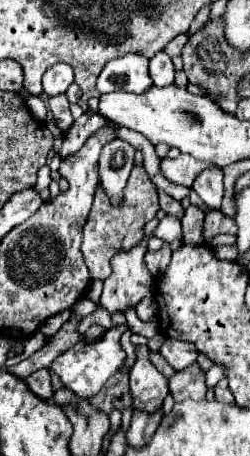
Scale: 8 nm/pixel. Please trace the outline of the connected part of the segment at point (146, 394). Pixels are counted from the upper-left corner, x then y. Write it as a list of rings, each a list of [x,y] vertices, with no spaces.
[[[137,345],[137,359],[131,367],[131,395],[135,397],[135,409],[145,409],[153,413],[163,405],[165,395],[169,393],[167,379],[151,363],[149,355],[153,351],[147,345]]]

